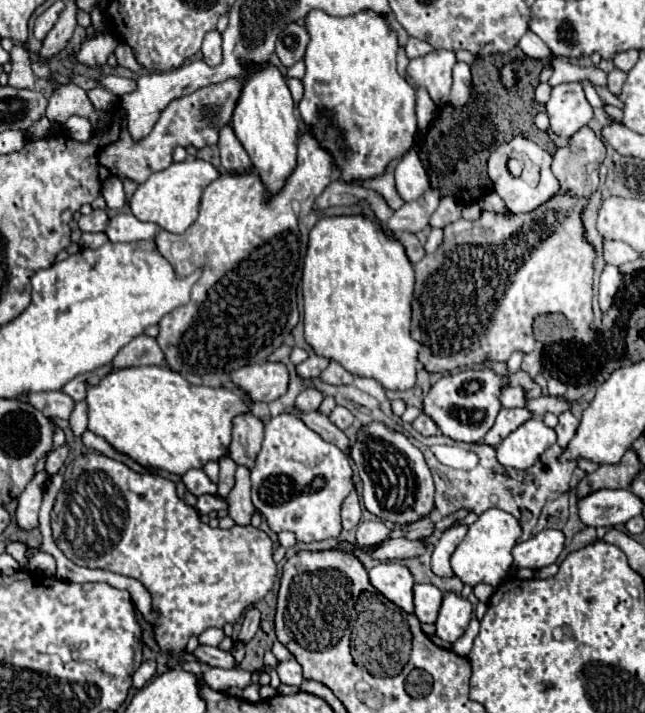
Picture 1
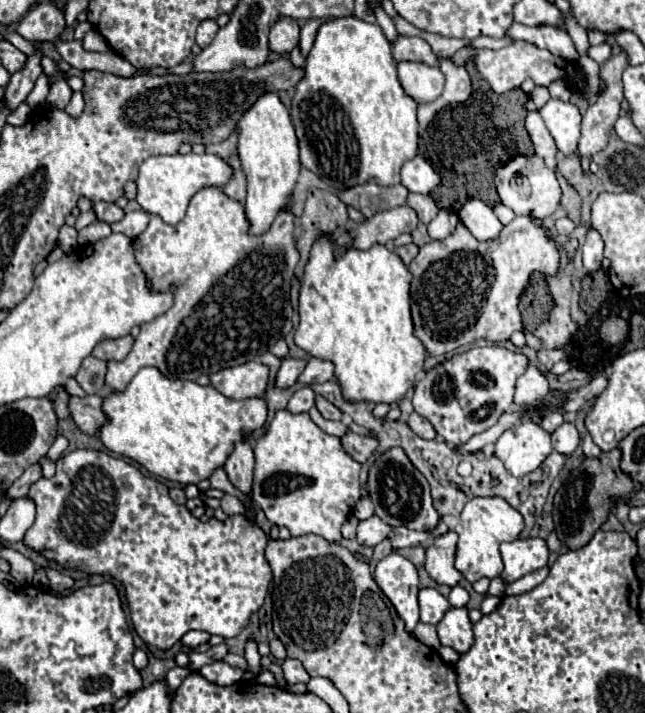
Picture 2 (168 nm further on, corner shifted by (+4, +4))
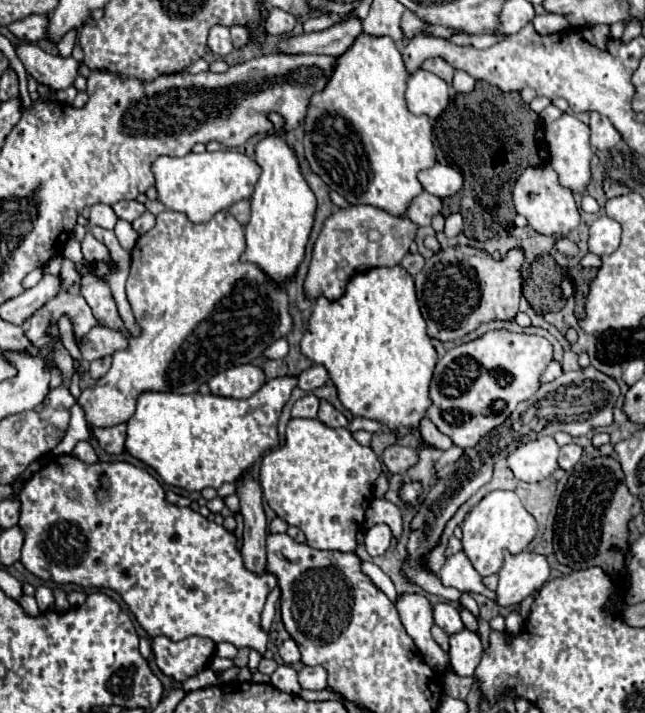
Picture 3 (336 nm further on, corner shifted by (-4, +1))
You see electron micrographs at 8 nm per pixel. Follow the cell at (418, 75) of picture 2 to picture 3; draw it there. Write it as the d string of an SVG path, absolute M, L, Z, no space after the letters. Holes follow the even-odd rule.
M415 71L407 81L405 93L409 111L437 119L449 103L449 85L429 71Z

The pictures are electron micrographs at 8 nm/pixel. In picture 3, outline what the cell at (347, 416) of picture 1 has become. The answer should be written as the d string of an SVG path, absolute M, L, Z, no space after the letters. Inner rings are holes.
M325 401L319 403L319 415L317 415L317 419L319 419L321 423L325 423L327 427L333 427L333 429L337 429L337 427L347 427L347 425L349 425L349 421L345 419L345 415L339 413L331 403L325 403Z

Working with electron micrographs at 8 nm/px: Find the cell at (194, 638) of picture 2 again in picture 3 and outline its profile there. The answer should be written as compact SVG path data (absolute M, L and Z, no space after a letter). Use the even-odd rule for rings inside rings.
M163 635L153 639L155 663L163 675L183 683L189 677L203 671L215 655L215 641L207 637L187 637L183 641L171 641Z

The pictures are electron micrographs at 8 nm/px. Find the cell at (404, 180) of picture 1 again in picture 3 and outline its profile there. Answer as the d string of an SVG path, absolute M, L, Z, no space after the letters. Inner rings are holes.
M437 163L435 167L431 169L425 169L419 173L419 179L421 179L421 185L427 193L431 195L437 195L441 199L445 197L451 197L455 195L461 187L463 187L463 177L459 171L455 171L453 167L449 165L441 165Z

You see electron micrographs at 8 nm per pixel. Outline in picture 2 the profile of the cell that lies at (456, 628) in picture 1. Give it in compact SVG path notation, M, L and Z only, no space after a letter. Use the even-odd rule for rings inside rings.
M449 608L443 620L437 624L437 634L443 646L451 646L457 652L467 652L473 644L473 630L467 616L467 608Z

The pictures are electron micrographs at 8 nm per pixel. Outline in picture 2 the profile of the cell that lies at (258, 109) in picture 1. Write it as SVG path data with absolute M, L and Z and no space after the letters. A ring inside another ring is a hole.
M265 92L257 98L257 102L241 116L237 132L237 152L247 174L245 212L251 224L249 232L261 234L271 226L277 212L291 200L301 170L297 136L287 106L281 102L279 94L273 92Z

